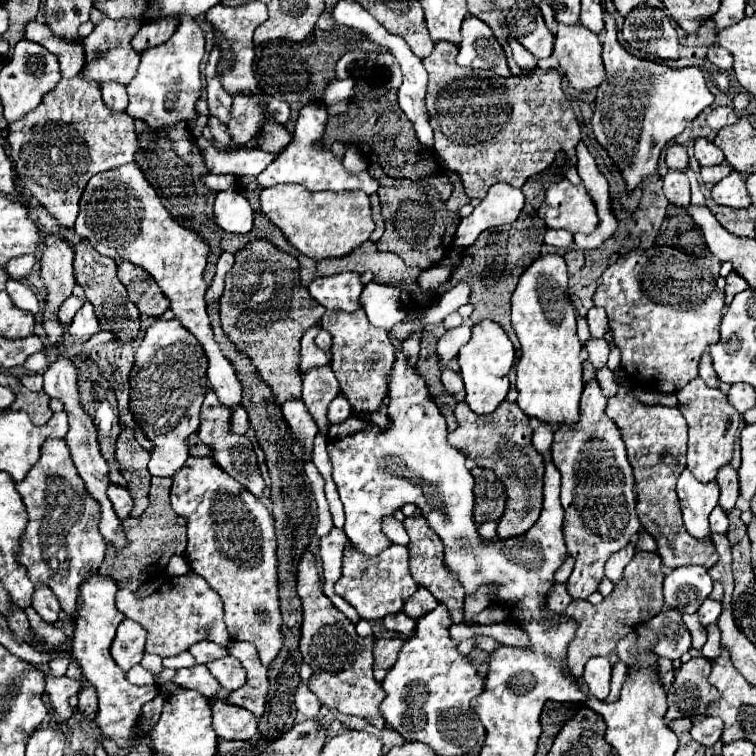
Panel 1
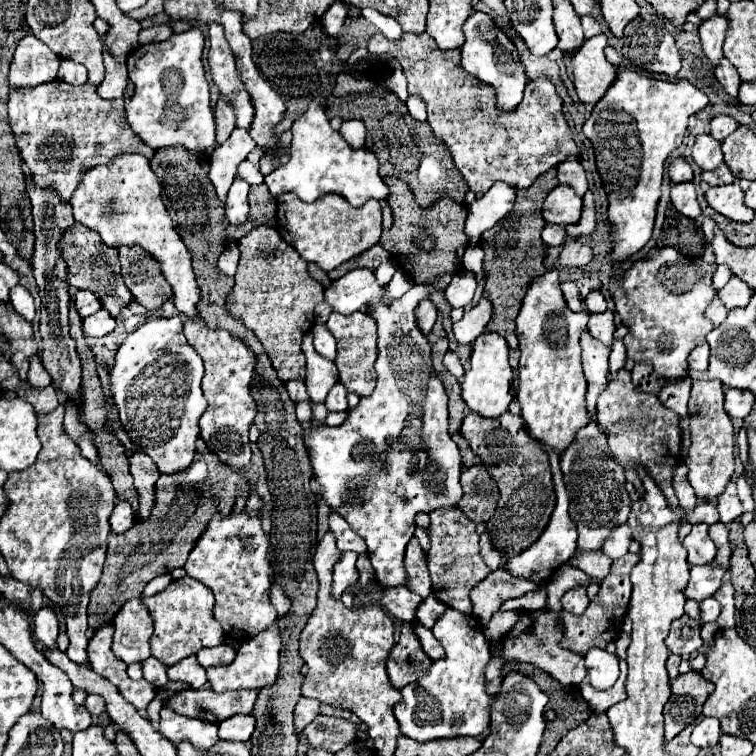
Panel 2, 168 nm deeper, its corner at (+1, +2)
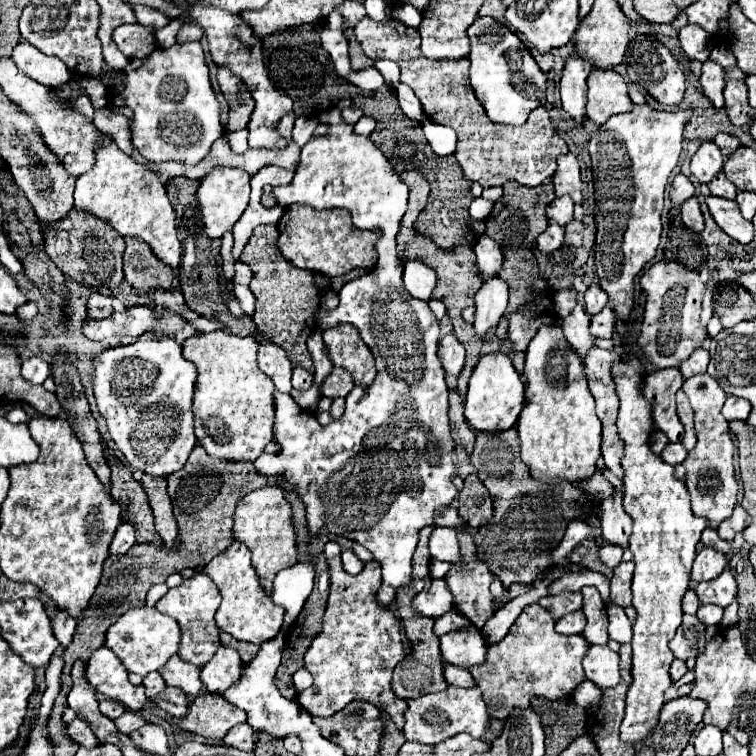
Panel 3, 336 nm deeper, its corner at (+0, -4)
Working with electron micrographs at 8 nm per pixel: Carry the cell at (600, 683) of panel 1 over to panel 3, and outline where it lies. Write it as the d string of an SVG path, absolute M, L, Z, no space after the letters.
M590 646L584 656L584 674L598 688L612 688L620 682L618 654L608 646Z

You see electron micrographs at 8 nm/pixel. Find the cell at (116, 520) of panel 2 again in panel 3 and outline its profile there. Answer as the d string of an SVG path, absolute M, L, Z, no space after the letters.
M122 522L114 534L114 540L110 542L110 554L116 554L116 556L124 556L132 546L134 546L136 538L134 538L134 526L132 524L126 524Z

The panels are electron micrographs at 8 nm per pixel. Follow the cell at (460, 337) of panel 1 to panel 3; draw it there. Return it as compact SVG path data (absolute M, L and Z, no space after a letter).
M500 276L488 278L476 292L476 320L474 328L478 336L486 336L504 316L508 306L508 286Z

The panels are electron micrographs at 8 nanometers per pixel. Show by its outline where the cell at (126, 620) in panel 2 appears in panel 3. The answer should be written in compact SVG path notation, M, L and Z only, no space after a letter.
M150 606L130 608L126 614L118 618L116 624L110 626L106 634L106 646L120 658L120 662L126 666L128 672L134 672L140 676L160 670L168 662L170 654L178 652L178 642L180 642L178 622Z

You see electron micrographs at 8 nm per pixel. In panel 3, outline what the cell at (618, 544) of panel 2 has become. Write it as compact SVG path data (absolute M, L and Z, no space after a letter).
M616 488L614 496L602 500L600 504L600 522L602 522L602 538L614 546L628 546L628 538L632 534L630 516L622 508L622 492Z

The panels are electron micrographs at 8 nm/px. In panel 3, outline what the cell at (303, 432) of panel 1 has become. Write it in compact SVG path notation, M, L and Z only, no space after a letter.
M294 368L294 374L292 374L292 386L296 390L306 390L310 386L310 382L314 380L314 376L310 372L306 372L304 368Z

